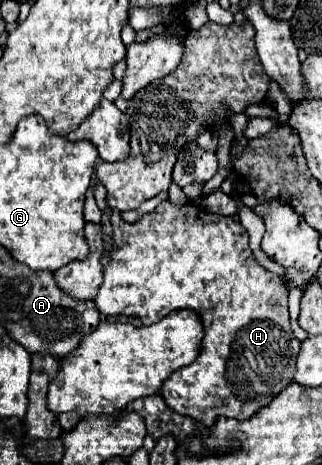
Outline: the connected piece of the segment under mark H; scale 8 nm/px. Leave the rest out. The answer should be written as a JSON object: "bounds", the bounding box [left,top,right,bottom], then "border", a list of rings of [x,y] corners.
{"bounds":[94,199,302,425],"border":[[[164,199],[138,223],[126,223],[118,211],[112,211],[110,221],[114,227],[112,263],[104,267],[104,283],[94,297],[98,311],[104,315],[138,317],[144,325],[152,325],[170,311],[194,309],[204,323],[206,335],[198,359],[192,365],[174,371],[162,387],[162,397],[168,407],[180,415],[198,419],[204,425],[212,425],[216,417],[248,419],[292,383],[294,363],[302,341],[294,337],[290,327],[288,287],[282,283],[280,275],[266,271],[254,259],[248,233],[240,225],[238,215],[224,217],[208,213],[192,203],[176,207],[170,199]]]}

